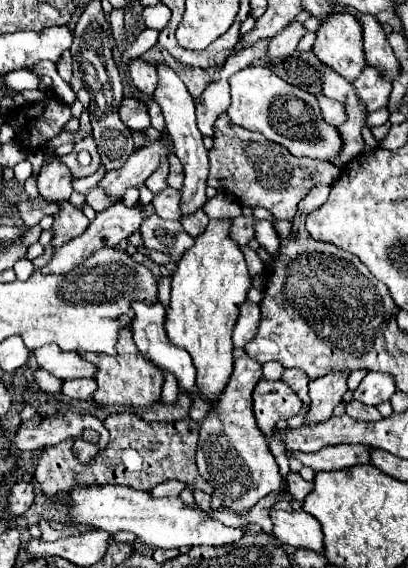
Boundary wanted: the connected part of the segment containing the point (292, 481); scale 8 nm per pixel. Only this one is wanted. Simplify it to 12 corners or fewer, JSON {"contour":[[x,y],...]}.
{"contour":[[299,472],[287,474],[287,490],[301,502],[311,492],[311,482]]}

